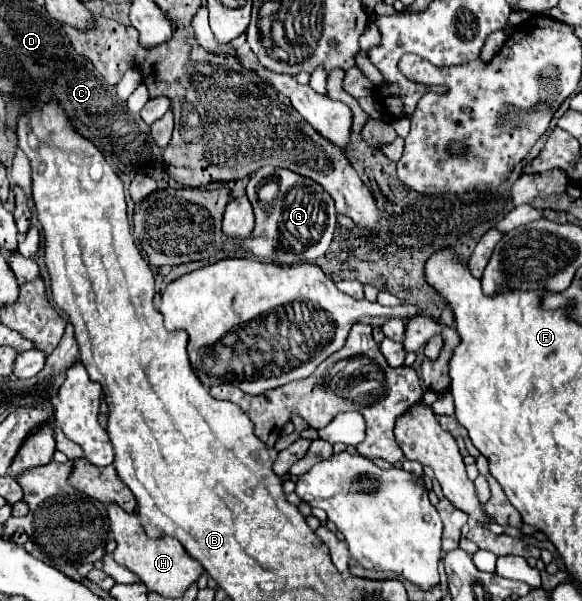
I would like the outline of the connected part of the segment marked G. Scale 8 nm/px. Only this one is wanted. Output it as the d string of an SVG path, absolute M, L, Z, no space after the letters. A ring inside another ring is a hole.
M260 168L250 176L250 182L246 186L246 196L256 214L256 228L250 240L246 242L224 238L226 252L230 250L252 252L256 258L264 258L276 264L298 264L298 262L314 262L328 250L336 230L334 200L314 180L294 174L292 170L286 170L286 168ZM270 180L278 184L278 194L274 198L272 208L264 210L260 206L256 190Z

